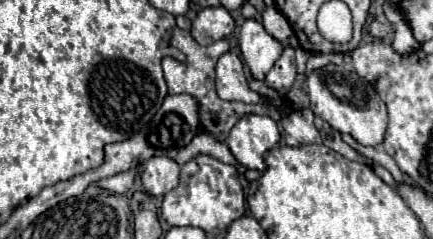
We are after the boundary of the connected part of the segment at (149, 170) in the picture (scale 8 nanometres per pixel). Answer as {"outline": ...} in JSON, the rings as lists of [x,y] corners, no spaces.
{"outline":[[[153,156],[143,164],[141,180],[151,196],[163,196],[179,184],[179,164],[167,156]]]}

